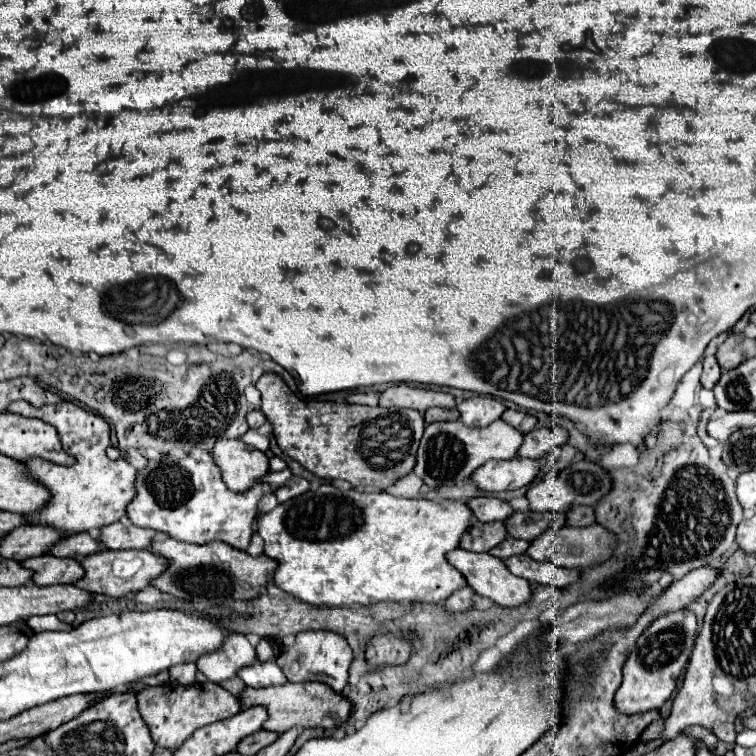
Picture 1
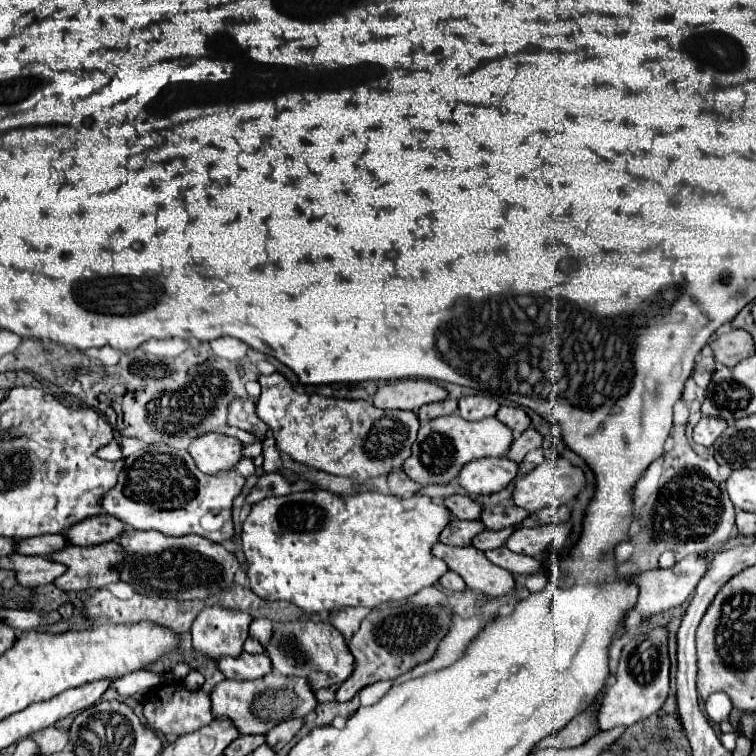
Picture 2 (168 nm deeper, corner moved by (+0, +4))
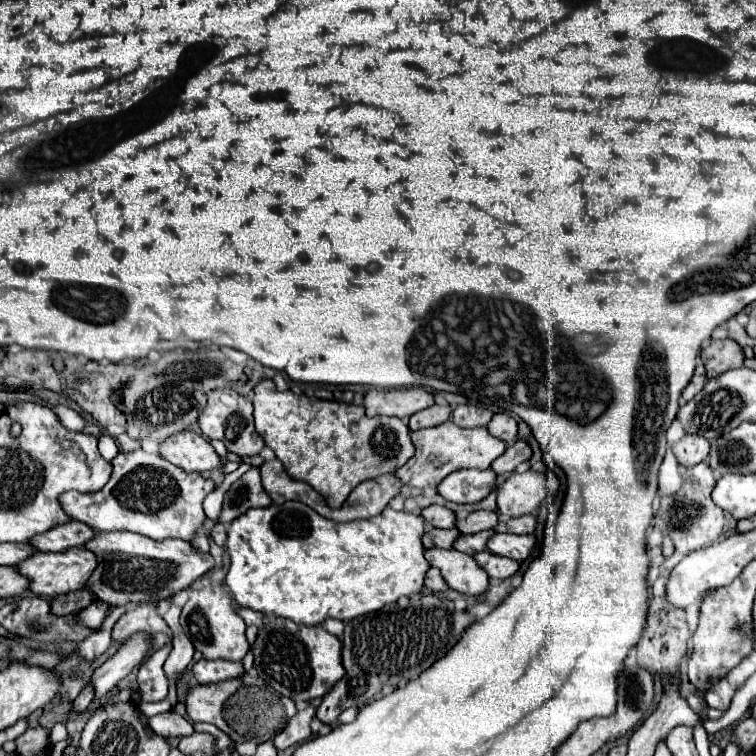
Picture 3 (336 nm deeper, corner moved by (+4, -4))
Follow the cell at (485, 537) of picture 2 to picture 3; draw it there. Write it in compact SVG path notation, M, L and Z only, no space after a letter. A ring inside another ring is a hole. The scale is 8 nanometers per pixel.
M484 530L484 532L478 532L478 534L460 534L456 538L454 548L464 552L464 554L476 554L476 552L486 548L486 542L492 534L494 534L494 530Z

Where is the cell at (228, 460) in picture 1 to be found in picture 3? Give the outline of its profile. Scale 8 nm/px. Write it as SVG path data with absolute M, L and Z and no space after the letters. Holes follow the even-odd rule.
M192 430L176 432L162 440L158 454L186 472L208 472L222 466L210 442Z

